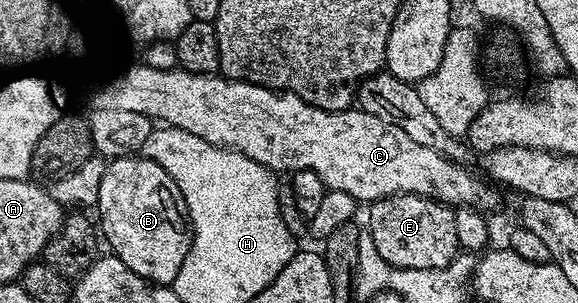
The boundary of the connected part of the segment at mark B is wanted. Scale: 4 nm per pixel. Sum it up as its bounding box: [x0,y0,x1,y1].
[94,154,193,286]

